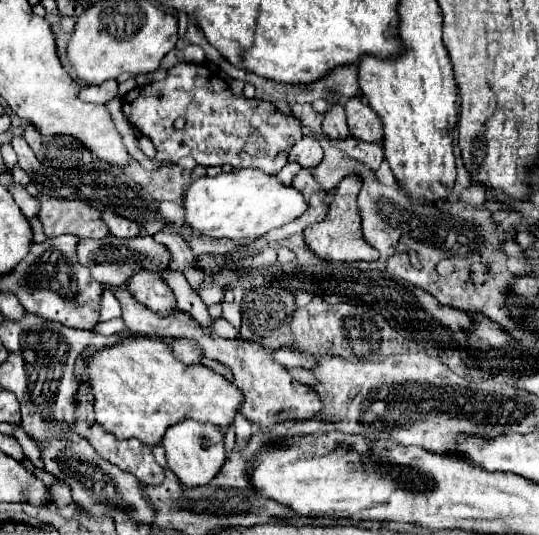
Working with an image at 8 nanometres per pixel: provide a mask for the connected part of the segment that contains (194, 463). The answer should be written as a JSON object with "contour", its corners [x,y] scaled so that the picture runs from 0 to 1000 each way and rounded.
{"contour":[[[336,787],[332,794],[310,802],[302,817],[302,839],[310,847],[314,877],[332,892],[340,914],[384,907],[410,880],[417,862],[414,809],[406,809],[406,802],[395,794],[369,794],[369,787]]]}

